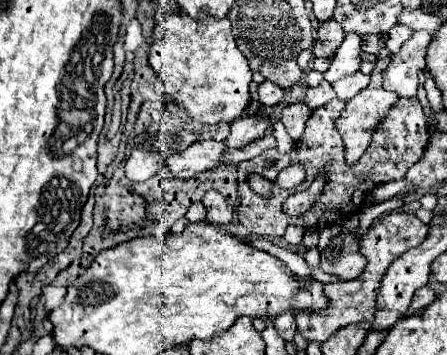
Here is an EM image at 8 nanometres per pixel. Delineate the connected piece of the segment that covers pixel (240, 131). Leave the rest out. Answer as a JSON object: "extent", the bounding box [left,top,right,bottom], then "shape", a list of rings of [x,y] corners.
{"extent":[227,113,271,151],"shape":[[[263,113],[239,117],[239,121],[231,123],[231,133],[227,137],[227,149],[231,151],[237,147],[245,147],[247,143],[261,139],[265,135],[269,123],[271,123],[269,117]]]}

